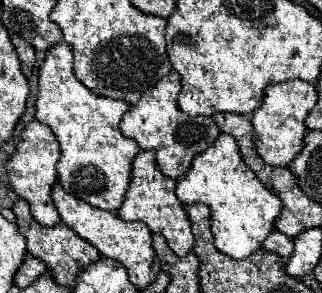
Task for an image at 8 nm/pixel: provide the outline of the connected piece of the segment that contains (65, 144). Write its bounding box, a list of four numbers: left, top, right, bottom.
[35,42,139,212]

